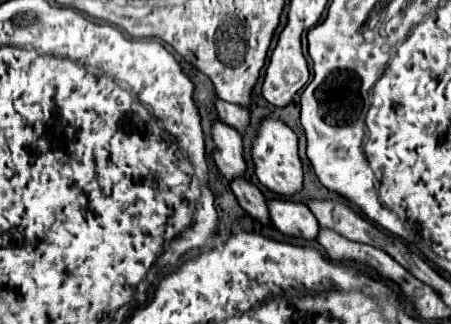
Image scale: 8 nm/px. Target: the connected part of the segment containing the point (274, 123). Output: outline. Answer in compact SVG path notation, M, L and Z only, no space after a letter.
M264 117L260 121L256 139L250 149L250 157L256 169L256 177L270 191L280 195L294 195L302 189L302 163L298 157L298 137L284 121L276 117Z

